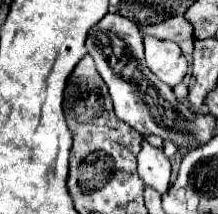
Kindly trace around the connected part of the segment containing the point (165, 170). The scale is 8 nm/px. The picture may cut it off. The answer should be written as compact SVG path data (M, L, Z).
M143 142L143 148L137 156L137 172L147 186L155 188L159 194L167 192L171 164L169 164L163 148L155 148L155 146Z

